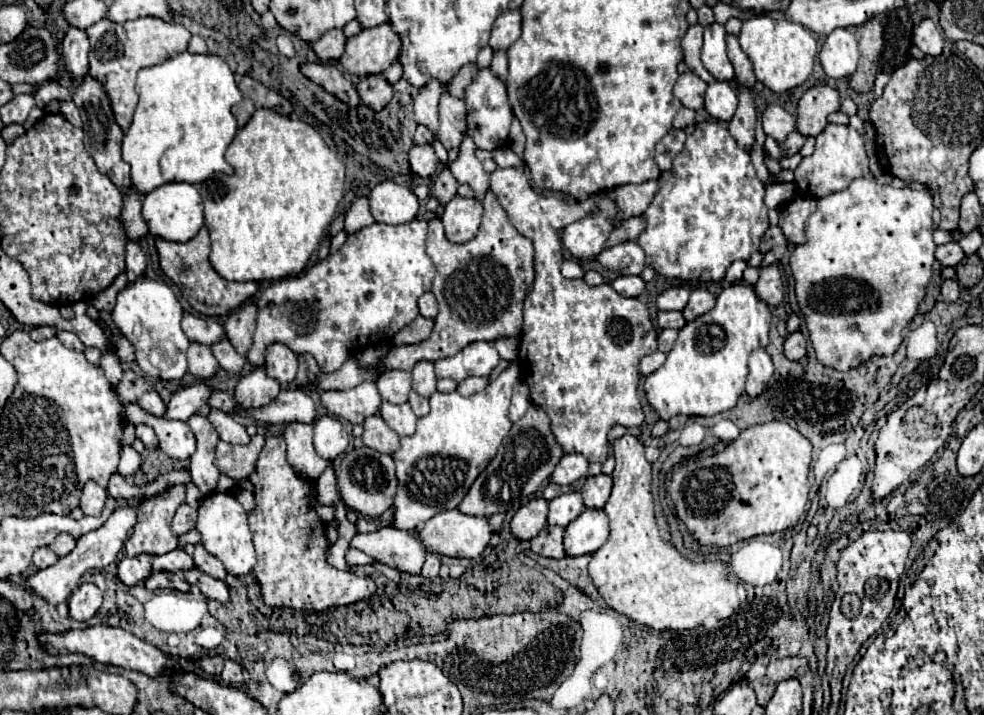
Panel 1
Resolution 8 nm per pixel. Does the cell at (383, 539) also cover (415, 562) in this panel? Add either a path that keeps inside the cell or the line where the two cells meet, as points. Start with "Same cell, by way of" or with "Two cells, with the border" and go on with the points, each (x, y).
Same cell, by way of (403, 549)

